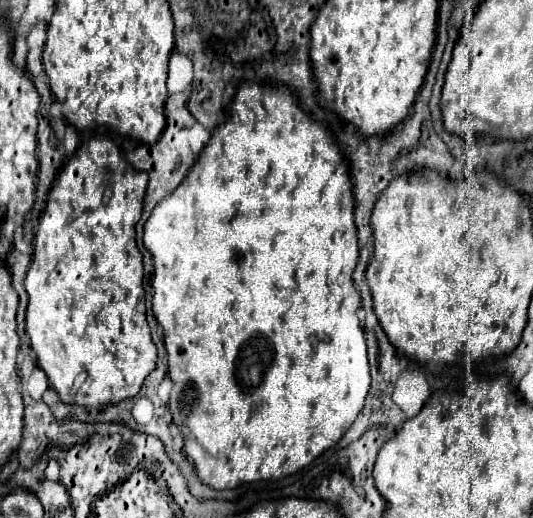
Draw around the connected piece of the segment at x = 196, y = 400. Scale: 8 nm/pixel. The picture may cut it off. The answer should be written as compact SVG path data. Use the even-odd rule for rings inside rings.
M247 81L241 83L241 87L237 87L235 97L229 105L229 113L227 119L223 123L219 123L213 129L213 135L209 139L209 143L205 145L203 153L197 157L195 165L189 169L189 175L185 177L185 181L181 183L181 187L175 189L175 193L167 195L155 209L153 215L149 217L149 221L145 223L145 247L149 249L149 253L153 255L153 263L155 263L155 273L153 273L153 313L159 321L159 325L163 327L163 339L165 339L165 349L167 349L167 361L169 361L169 377L173 379L173 389L171 389L171 413L173 413L173 421L181 431L183 437L183 451L187 453L187 457L195 463L195 471L199 475L199 479L213 487L213 489L233 489L241 483L253 483L253 481L279 481L283 477L295 475L299 473L303 467L307 467L309 463L313 463L323 451L327 451L329 447L337 445L337 441L343 437L343 433L351 427L351 423L357 419L357 415L363 409L365 403L365 395L369 391L369 353L367 353L367 343L365 343L365 333L361 327L361 321L357 319L357 309L361 305L361 297L353 285L353 271L357 267L357 259L359 259L359 245L357 245L357 227L355 227L355 195L353 195L355 183L351 177L351 171L345 163L345 157L341 155L329 127L321 121L315 121L309 113L305 113L295 95L291 93L291 89L287 85L270 85L266 83L255 83L255 81Z

